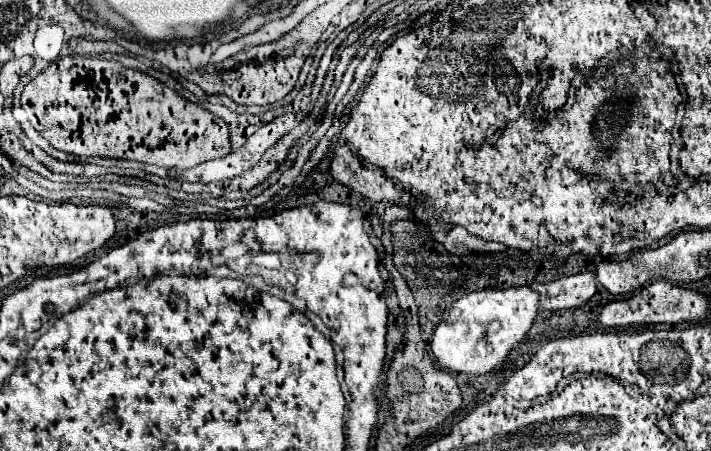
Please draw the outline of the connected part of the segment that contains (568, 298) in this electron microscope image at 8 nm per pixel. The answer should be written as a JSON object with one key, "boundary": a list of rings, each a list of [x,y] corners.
{"boundary":[[[593,271],[561,277],[551,283],[531,283],[529,285],[540,295],[543,308],[551,311],[579,307],[587,299],[591,299],[597,291],[597,279]]]}

